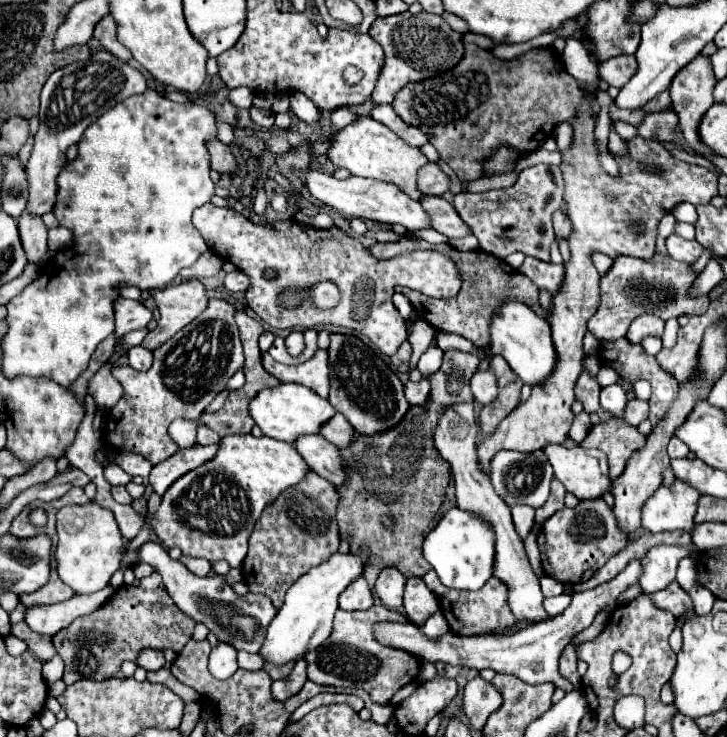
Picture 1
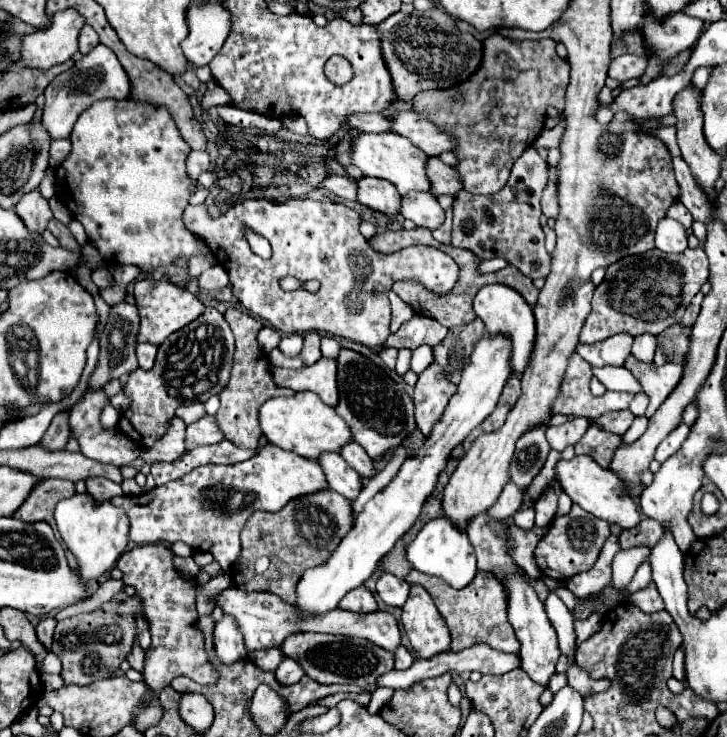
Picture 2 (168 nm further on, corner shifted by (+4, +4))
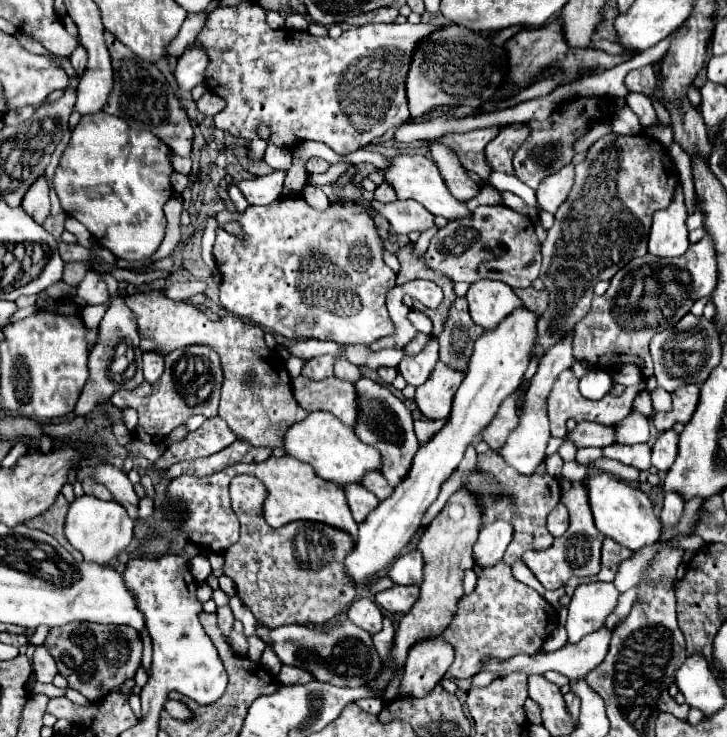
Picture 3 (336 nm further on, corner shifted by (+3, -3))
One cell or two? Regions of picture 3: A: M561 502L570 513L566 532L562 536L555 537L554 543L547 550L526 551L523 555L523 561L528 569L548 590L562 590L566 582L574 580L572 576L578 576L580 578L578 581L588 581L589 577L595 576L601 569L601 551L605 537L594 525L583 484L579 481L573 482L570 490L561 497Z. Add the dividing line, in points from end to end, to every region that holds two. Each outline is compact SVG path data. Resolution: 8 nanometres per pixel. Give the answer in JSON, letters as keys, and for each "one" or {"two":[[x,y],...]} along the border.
{"A":"one"}

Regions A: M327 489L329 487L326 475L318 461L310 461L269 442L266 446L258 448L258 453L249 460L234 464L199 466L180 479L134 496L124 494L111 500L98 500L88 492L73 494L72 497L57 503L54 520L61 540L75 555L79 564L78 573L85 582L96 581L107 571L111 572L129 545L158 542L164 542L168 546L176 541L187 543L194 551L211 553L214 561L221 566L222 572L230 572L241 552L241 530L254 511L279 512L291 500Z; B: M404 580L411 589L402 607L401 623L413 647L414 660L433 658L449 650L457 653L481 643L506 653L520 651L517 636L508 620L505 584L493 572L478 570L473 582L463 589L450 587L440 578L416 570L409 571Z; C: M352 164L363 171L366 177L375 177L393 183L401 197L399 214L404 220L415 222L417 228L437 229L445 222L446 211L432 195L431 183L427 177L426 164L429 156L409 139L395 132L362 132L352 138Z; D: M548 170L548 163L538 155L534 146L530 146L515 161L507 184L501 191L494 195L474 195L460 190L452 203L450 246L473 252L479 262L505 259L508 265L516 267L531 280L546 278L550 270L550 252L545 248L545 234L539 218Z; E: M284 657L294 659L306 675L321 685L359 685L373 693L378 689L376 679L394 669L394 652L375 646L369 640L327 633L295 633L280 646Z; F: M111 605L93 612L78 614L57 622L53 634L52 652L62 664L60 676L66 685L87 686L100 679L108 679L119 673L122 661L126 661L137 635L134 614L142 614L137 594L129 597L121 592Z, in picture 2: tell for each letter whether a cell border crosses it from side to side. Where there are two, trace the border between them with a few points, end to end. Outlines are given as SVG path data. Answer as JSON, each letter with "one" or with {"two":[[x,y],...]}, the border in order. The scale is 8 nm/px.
{"A":{"two":[[109,500],[116,506],[119,506],[129,519],[128,541],[130,544]]},"B":{"two":[[411,586],[419,585],[430,596],[447,628],[450,637],[450,649]]},"C":{"two":[[431,192],[411,190],[402,196]]},"D":"one","E":"one","F":"one"}

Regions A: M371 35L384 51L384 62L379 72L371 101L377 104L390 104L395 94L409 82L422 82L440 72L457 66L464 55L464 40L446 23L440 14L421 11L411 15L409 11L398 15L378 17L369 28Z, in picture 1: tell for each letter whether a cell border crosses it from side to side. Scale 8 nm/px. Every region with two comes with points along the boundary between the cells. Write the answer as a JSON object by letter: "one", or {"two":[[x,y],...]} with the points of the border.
{"A":"one"}

